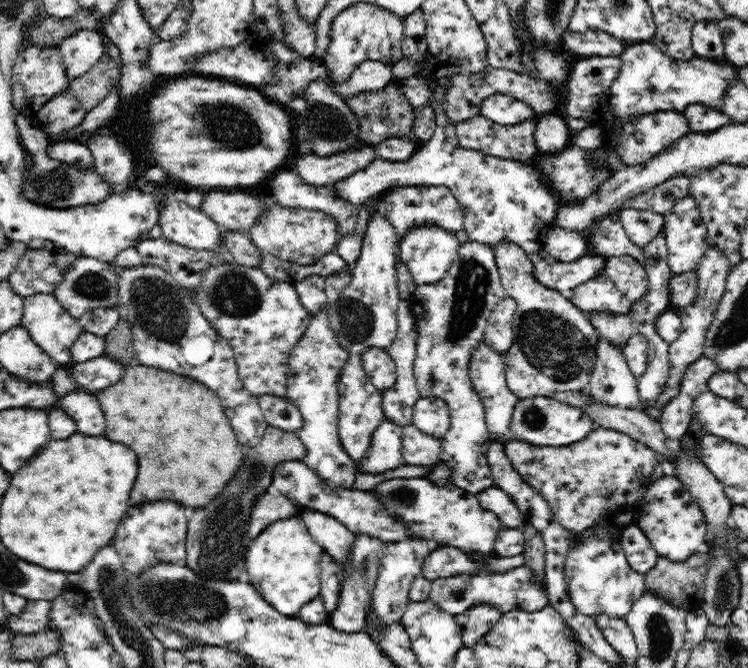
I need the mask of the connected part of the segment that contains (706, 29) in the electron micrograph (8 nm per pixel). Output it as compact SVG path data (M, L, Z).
M701 21L693 27L692 47L697 57L714 60L724 57L723 35L714 21Z

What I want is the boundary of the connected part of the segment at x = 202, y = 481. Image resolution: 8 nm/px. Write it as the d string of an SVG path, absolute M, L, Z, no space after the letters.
M131 363L127 365L126 370L124 371L123 377L120 379L120 382L118 384L113 384L112 386L108 386L108 388L102 390L102 392L98 392L96 394L96 398L98 401L100 401L100 404L102 404L102 410L104 410L104 416L106 419L106 436L108 438L112 438L114 442L124 442L126 446L130 446L136 454L138 454L138 462L140 462L140 476L136 478L136 484L134 484L134 490L132 490L132 500L136 500L136 502L150 502L150 500L160 500L160 498L172 498L172 500L176 500L176 502L180 502L180 504L184 504L184 506L190 506L190 508L200 508L200 506L206 506L206 504L210 504L212 502L212 498L216 498L216 494L226 486L226 482L230 483L230 478L233 478L232 474L234 474L234 470L238 470L239 466L242 464L242 456L244 456L244 453L242 450L246 447L243 444L240 444L238 440L236 440L236 434L234 434L234 430L232 430L232 426L230 426L230 420L226 418L226 414L224 414L224 410L222 410L222 406L220 406L220 397L218 395L214 394L212 392L212 389L206 388L202 382L196 380L192 380L192 378L185 377L184 375L176 374L172 371L166 371L162 369L156 369L156 367L148 367L146 365L138 364L138 366L132 366L132 364L137 363Z

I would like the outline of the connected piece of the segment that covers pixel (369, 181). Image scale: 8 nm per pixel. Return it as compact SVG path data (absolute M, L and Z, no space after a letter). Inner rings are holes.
M444 81L436 82L436 84L437 88L432 91L429 99L431 111L436 119L436 128L431 140L426 141L422 146L418 146L418 150L406 162L392 162L377 158L365 169L356 171L348 178L338 181L335 184L337 197L352 204L364 204L364 202L378 200L382 194L394 187L447 186L452 190L464 211L463 230L465 230L470 241L491 244L491 246L496 246L500 242L511 242L528 254L540 252L544 249L548 231L555 227L554 218L556 218L556 210L560 205L559 198L549 188L532 162L523 163L492 157L476 150L466 150L460 146L455 125L445 115L446 85L444 85Z

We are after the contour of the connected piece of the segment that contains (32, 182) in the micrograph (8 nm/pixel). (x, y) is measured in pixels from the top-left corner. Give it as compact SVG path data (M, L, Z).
M16 112L14 119L20 131L20 139L23 147L31 154L33 166L25 173L22 183L22 194L30 201L47 209L69 209L76 206L84 206L90 203L97 203L106 200L112 194L111 185L106 182L103 177L98 174L94 168L88 170L78 170L75 166L68 163L56 161L48 155L47 149L51 141L47 139L48 134L38 128L37 123L33 118L22 116L21 113Z

